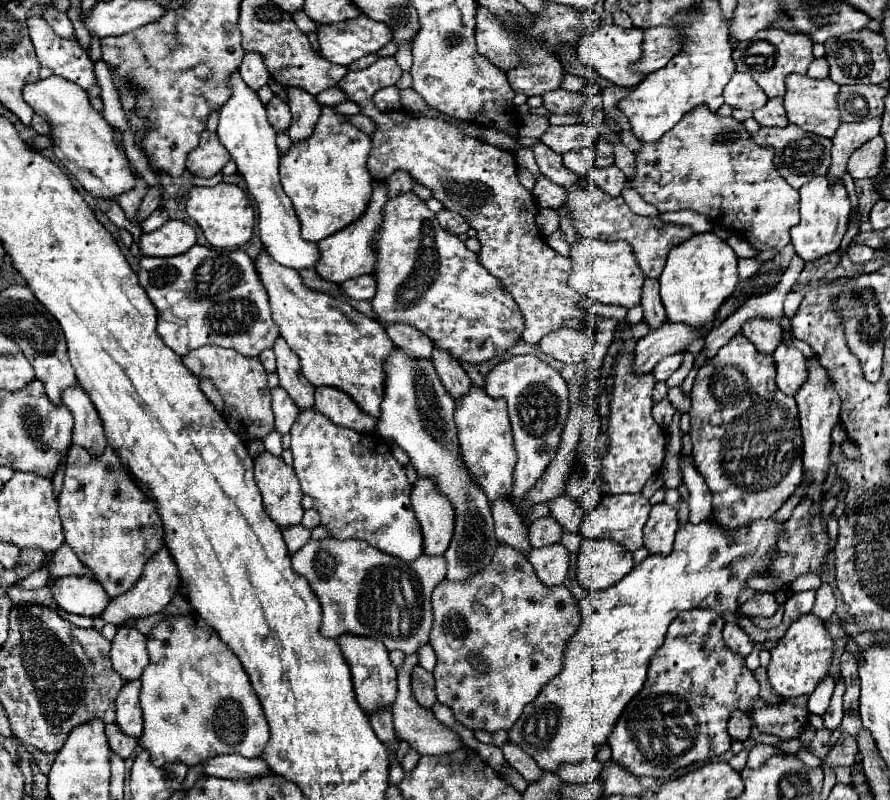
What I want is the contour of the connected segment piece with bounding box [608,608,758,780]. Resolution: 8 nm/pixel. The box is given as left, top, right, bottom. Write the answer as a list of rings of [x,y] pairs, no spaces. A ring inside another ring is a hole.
[[[686,610],[670,624],[664,644],[654,654],[648,680],[640,694],[636,694],[622,716],[618,718],[614,730],[608,736],[612,748],[612,760],[620,762],[626,770],[636,776],[652,776],[656,780],[670,780],[678,768],[692,762],[712,762],[726,750],[730,750],[730,736],[726,722],[732,712],[748,712],[758,698],[758,682],[752,672],[744,666],[742,656],[730,652],[722,642],[724,620],[714,610]]]

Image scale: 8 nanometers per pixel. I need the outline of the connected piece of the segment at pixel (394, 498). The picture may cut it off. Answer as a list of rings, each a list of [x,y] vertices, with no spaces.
[[[314,408],[302,410],[292,430],[294,472],[302,492],[314,498],[314,508],[320,512],[320,522],[334,538],[366,540],[370,546],[414,560],[424,554],[424,538],[420,522],[410,506],[412,484],[406,478],[404,466],[392,456],[386,442],[358,434],[352,428],[336,426]]]

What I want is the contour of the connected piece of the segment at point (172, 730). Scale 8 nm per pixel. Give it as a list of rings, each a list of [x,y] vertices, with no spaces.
[[[168,616],[152,628],[148,636],[148,654],[150,664],[140,676],[140,704],[144,712],[140,744],[150,752],[154,766],[176,760],[192,766],[220,754],[242,754],[246,758],[262,754],[264,744],[268,742],[268,722],[262,712],[262,704],[238,656],[218,638],[214,628],[196,616]]]

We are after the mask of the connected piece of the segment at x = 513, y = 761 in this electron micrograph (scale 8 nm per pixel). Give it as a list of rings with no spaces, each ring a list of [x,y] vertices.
[[[506,740],[502,744],[502,752],[504,752],[504,758],[510,762],[510,766],[514,770],[518,770],[526,782],[534,782],[542,774],[542,770],[534,762],[534,758],[526,756],[526,752],[522,752],[522,748],[518,748],[512,740]]]

